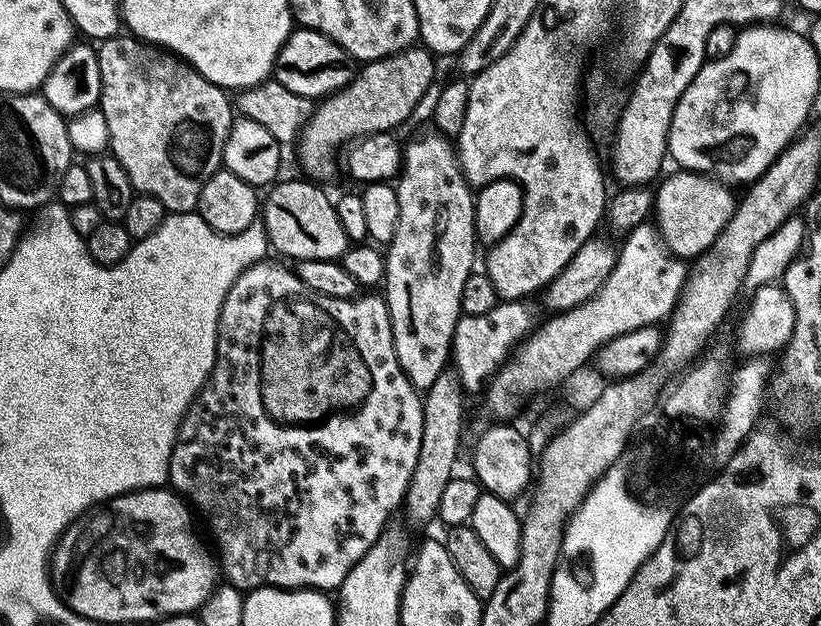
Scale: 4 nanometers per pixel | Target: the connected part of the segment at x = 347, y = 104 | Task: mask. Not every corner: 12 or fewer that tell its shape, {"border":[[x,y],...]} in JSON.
{"border":[[413,46],[361,67],[315,107],[296,150],[325,182],[334,156],[397,131],[436,78]]}

